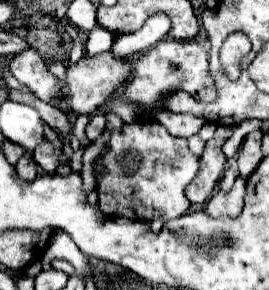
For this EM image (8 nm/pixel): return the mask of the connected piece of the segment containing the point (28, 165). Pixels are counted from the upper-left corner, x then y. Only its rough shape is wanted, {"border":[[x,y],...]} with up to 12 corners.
{"border":[[28,154],[18,160],[16,172],[22,180],[34,180],[36,164]]}

